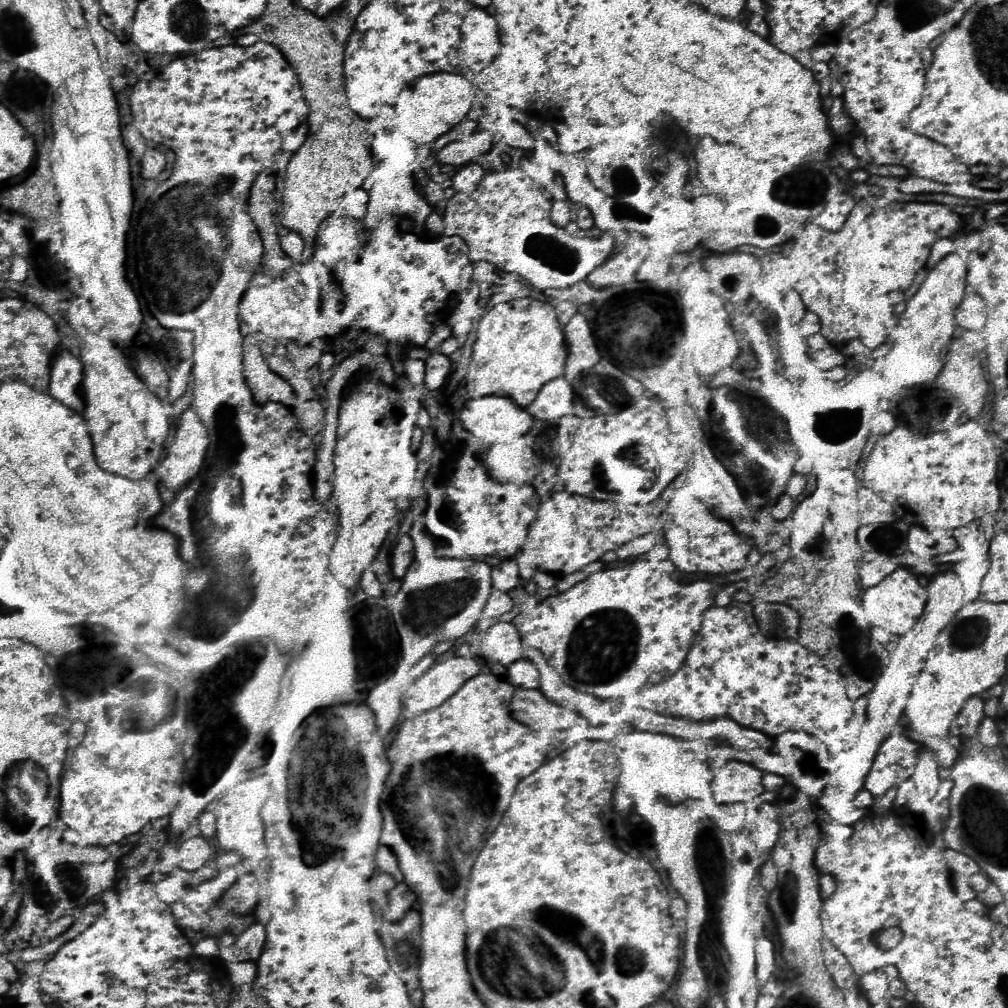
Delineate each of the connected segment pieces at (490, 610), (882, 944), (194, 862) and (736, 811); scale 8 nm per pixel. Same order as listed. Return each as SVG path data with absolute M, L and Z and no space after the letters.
M494 589L494 591L490 593L484 609L482 609L482 617L492 617L492 619L496 619L496 617L512 611L512 607L514 607L514 601L510 599L510 595L508 595L506 591L496 591L496 589Z
M878 929L874 935L872 935L872 941L876 947L880 949L892 949L898 945L900 941L900 931L898 929Z
M202 835L184 839L180 843L180 851L178 851L178 867L186 869L186 871L196 871L212 859L212 853L214 851L212 851L210 839L202 837Z
M732 803L732 805L718 805L712 809L710 817L716 821L716 825L726 833L738 833L744 829L746 819L746 805L744 803Z

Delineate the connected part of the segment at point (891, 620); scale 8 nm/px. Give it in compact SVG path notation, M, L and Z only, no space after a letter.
M906 567L896 569L886 579L882 579L878 585L864 591L864 607L866 607L870 621L894 635L904 635L916 623L916 619L922 615L924 605L926 605L924 587L918 583L914 573Z

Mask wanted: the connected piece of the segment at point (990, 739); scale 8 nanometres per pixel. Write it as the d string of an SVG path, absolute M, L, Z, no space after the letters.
M988 717L980 723L980 727L978 727L978 731L976 731L976 737L978 737L978 741L980 741L982 745L986 745L986 747L994 747L994 745L1000 743L1000 735L998 735L998 731L996 731L996 727L994 727L994 721L988 719Z

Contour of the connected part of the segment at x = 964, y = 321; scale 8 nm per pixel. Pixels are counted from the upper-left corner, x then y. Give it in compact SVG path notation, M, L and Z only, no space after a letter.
M970 291L960 307L956 309L956 323L962 327L962 329L970 329L970 331L978 331L984 327L986 323L986 317L988 317L988 307L984 303L984 299L980 295L976 295L974 291Z

